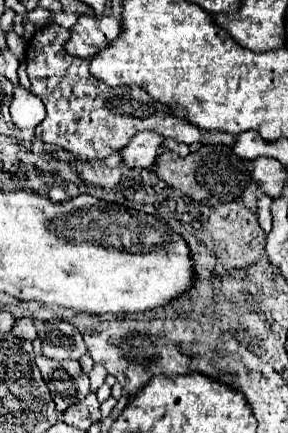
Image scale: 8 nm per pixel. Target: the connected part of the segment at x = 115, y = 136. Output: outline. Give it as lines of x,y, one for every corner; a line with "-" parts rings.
58,25
42,27
34,33
26,47
26,63
30,77
30,93
40,97
46,105
46,119
36,127
44,143
52,143
70,151
82,161
104,159
110,153
122,151
126,143
140,131
154,131
162,137
172,137
186,145
228,145
232,147
234,135
222,131
198,131
190,127
184,119
176,119
168,107
154,103
146,91
138,85
134,87
110,87
100,79
94,79
88,71
88,61
80,57
66,55
62,43
68,39
68,29

